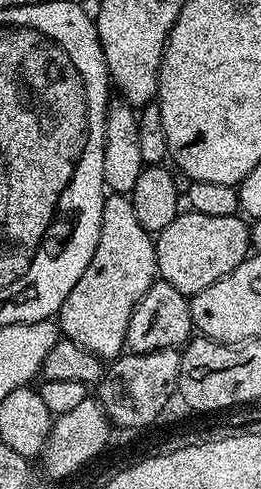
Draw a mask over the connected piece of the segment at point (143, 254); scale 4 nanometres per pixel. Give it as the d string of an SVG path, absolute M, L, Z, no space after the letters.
M108 194L103 201L103 224L93 257L85 273L63 299L57 316L60 332L103 361L111 361L124 350L131 314L157 281L155 239L133 213L127 195Z

